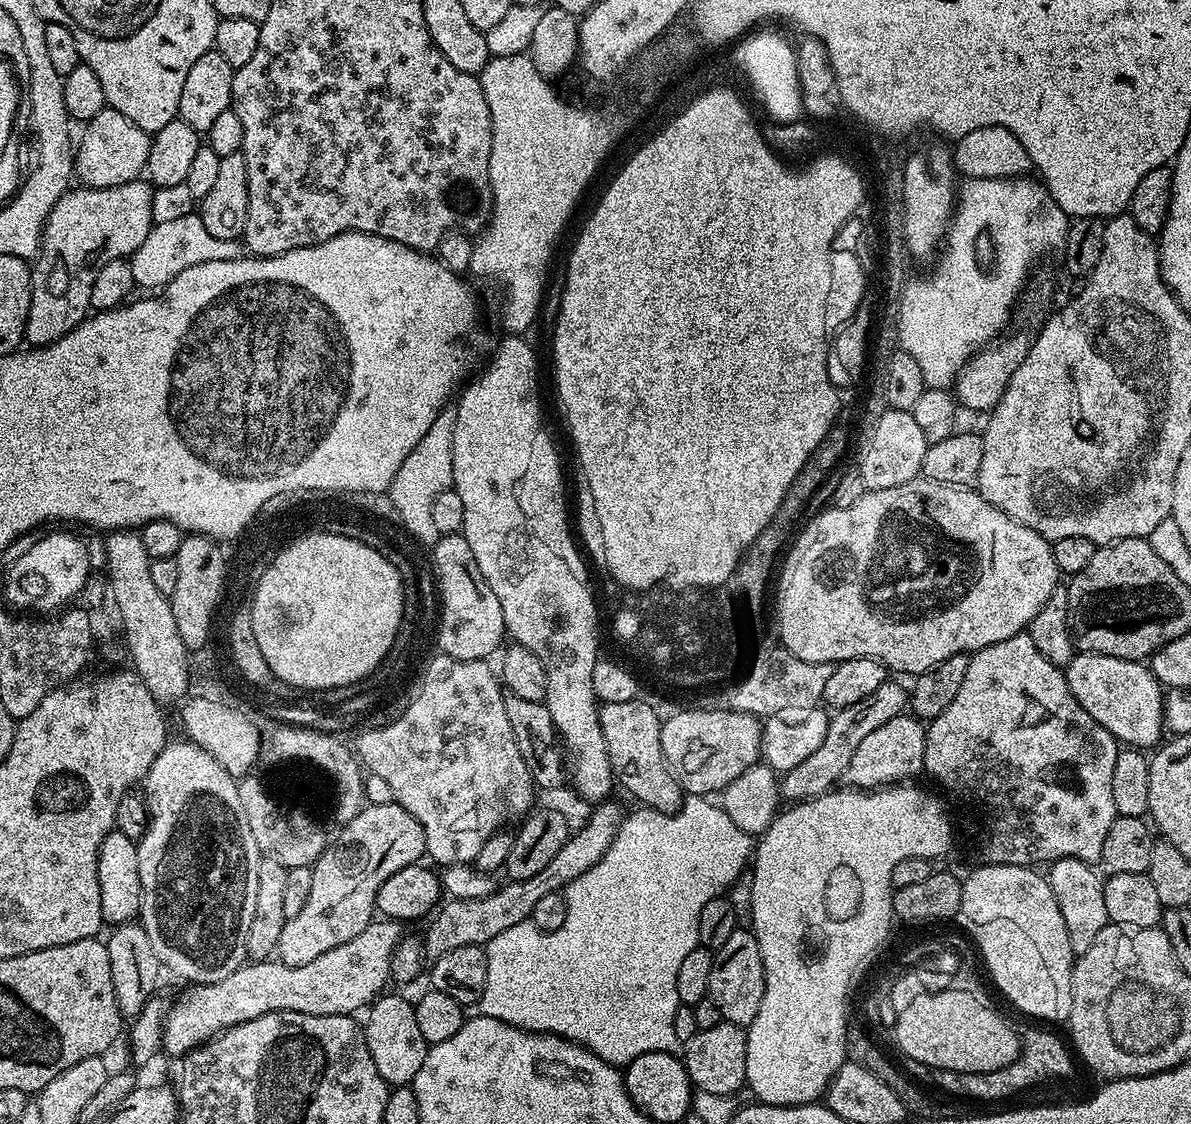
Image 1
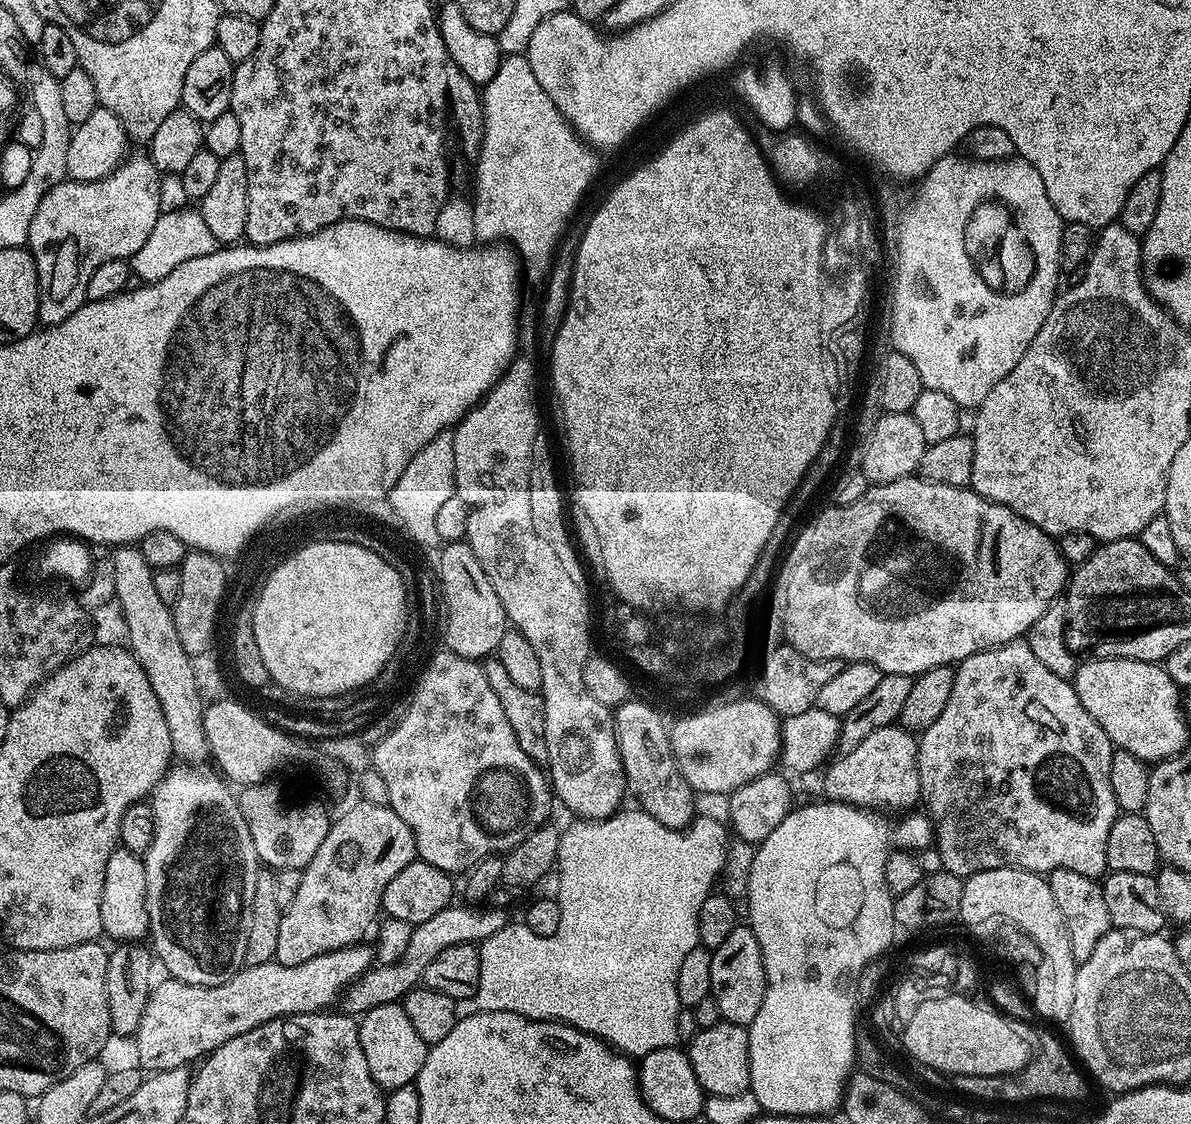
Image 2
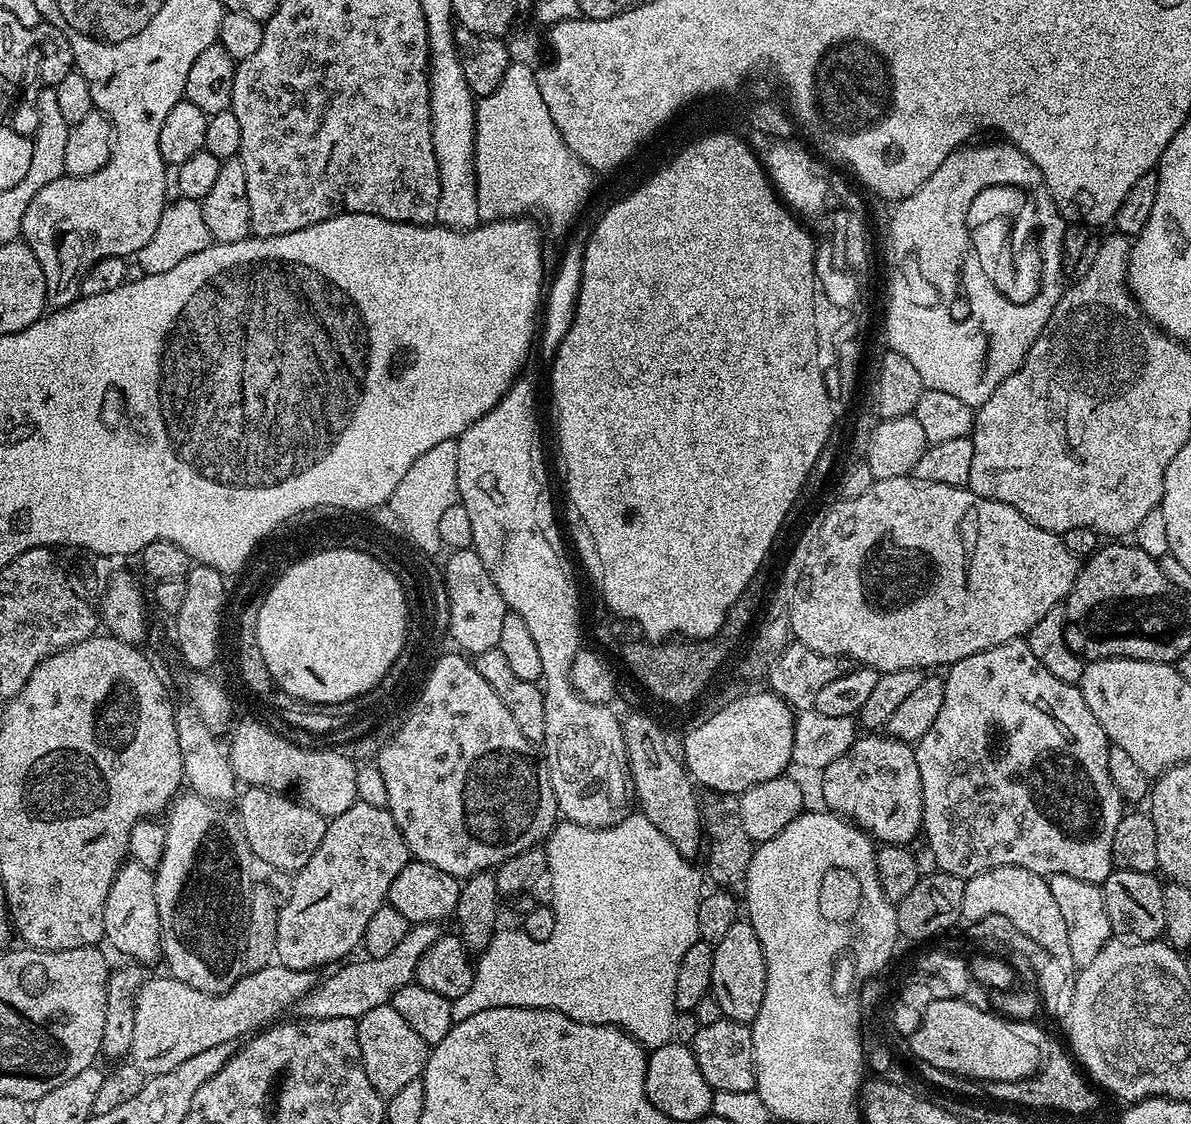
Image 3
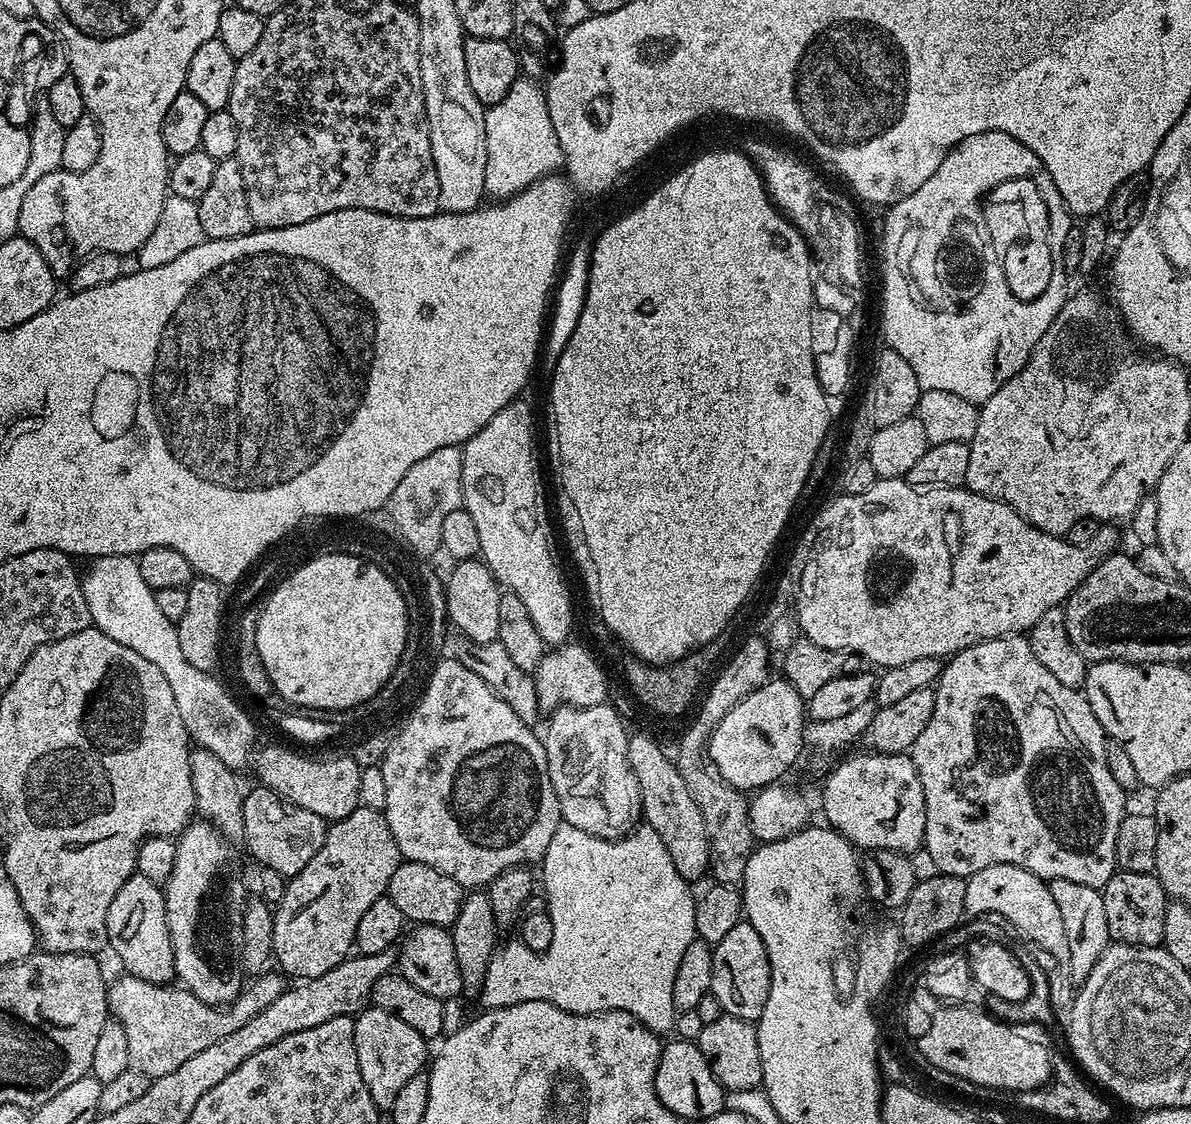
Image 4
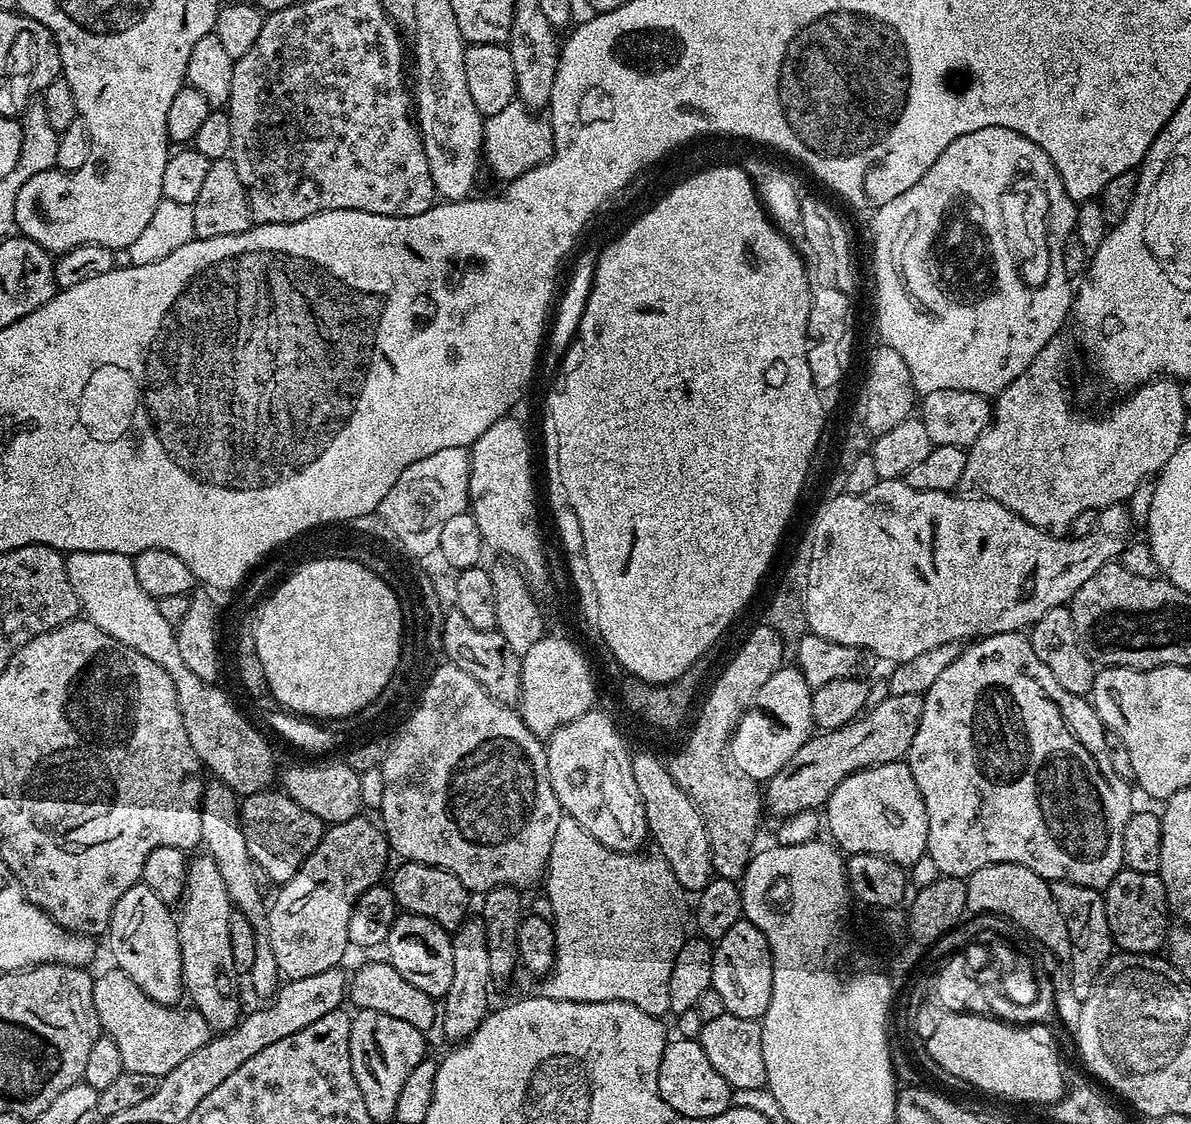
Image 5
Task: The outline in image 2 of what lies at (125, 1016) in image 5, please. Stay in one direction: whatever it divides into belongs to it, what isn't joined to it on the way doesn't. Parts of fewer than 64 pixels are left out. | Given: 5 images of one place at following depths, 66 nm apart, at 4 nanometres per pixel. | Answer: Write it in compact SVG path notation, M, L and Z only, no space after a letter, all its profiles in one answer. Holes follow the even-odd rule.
M361 942L351 944L348 948L330 950L298 966L282 966L275 962L245 966L238 974L234 974L234 978L218 986L194 986L181 980L164 978L161 984L159 981L153 987L146 1002L146 1010L142 1014L142 1022L134 1037L136 1052L141 1060L139 1063L145 1069L152 1068L148 1070L155 1070L157 1073L168 1072L172 1068L183 1068L191 1065L191 1060L199 1061L218 1046L230 1042L230 1038L238 1038L238 1034L246 1034L280 1016L297 1016L303 1012L323 1012L331 1009L335 1005L332 1003L335 1000L337 1003L348 987L373 967L374 952L369 945L368 948L366 945L367 943Z

